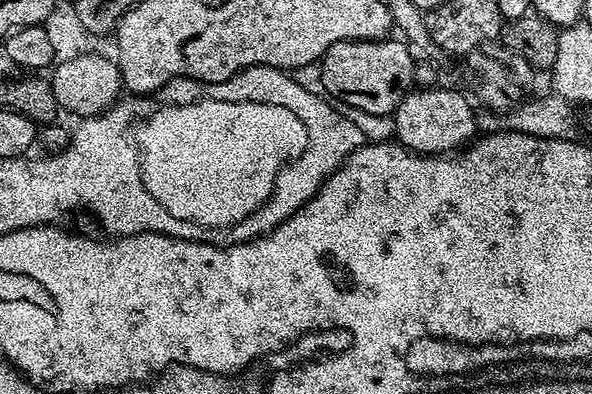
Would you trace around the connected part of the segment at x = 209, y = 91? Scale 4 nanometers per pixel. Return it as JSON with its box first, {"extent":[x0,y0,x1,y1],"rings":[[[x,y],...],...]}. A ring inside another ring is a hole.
{"extent":[159,64,366,240],"rings":[[[252,64],[237,72],[223,84],[204,84],[201,80],[192,80],[186,76],[178,78],[181,84],[169,80],[165,85],[169,92],[160,92],[159,96],[169,96],[166,105],[193,104],[202,98],[206,100],[226,100],[227,102],[267,102],[275,106],[287,106],[303,126],[309,131],[309,146],[303,158],[281,176],[278,181],[277,196],[274,203],[264,208],[254,217],[254,221],[245,224],[245,240],[253,240],[256,236],[266,236],[271,230],[278,228],[287,218],[291,218],[321,189],[321,183],[349,157],[357,148],[366,143],[363,133],[354,122],[349,122],[346,113],[334,106],[324,95],[309,91],[304,83],[292,80],[288,71],[262,64]]]}

